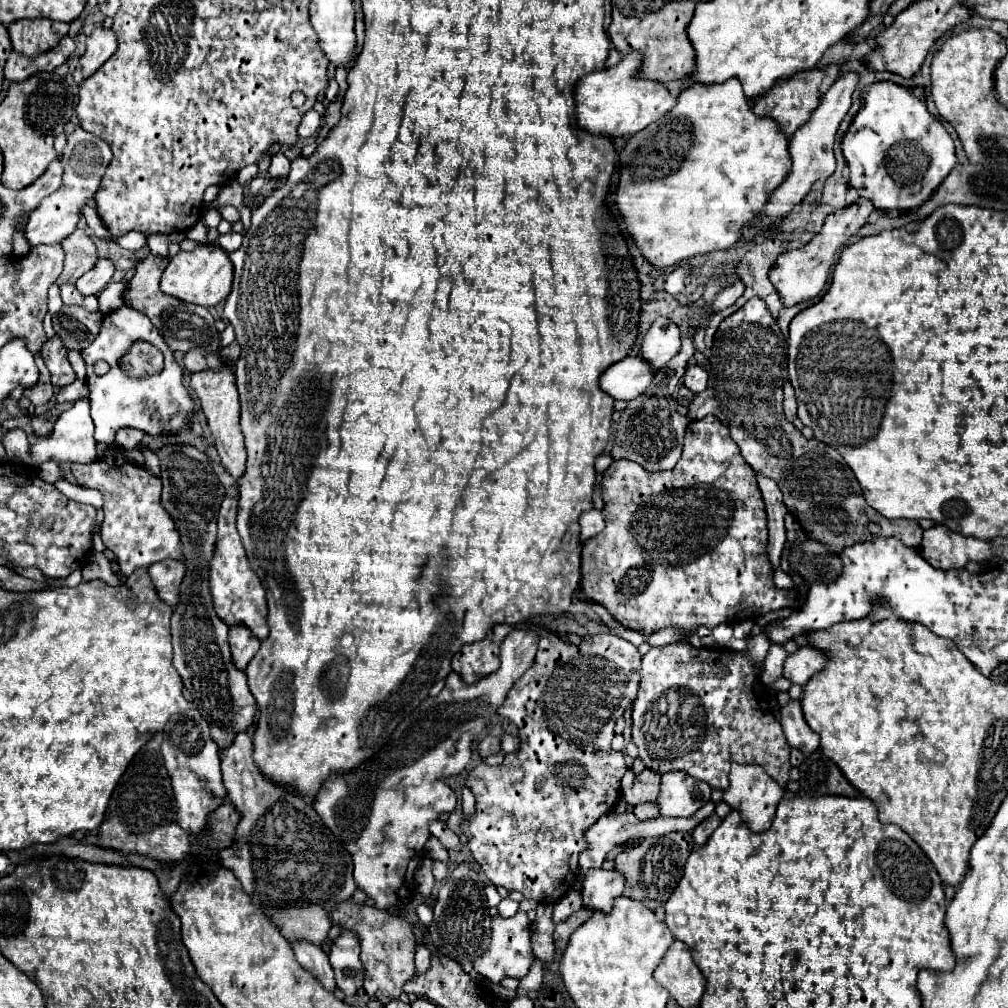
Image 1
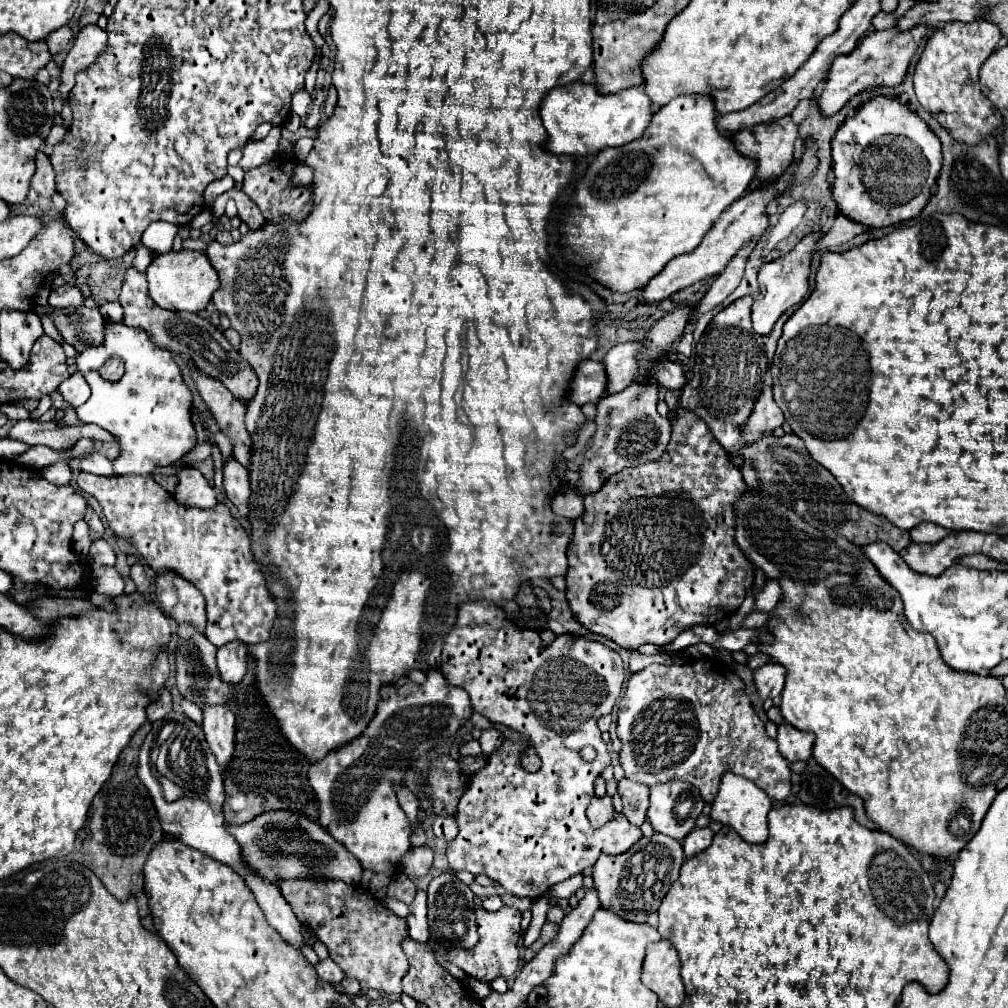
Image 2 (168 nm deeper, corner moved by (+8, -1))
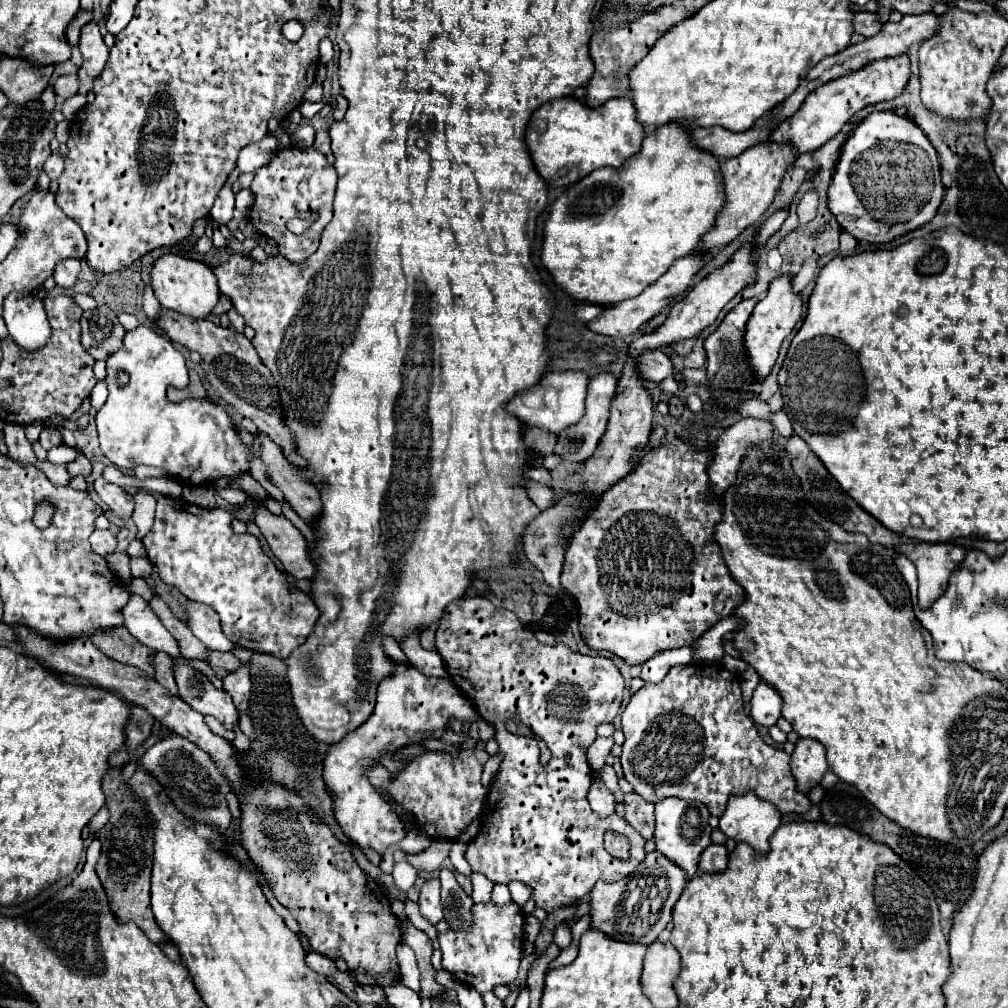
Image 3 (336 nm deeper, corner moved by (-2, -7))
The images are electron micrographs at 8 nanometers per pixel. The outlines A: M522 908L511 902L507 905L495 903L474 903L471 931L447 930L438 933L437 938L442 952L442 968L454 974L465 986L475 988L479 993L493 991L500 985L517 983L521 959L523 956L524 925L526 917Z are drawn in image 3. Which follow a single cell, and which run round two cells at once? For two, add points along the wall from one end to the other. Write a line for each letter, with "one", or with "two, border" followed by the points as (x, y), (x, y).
A: one

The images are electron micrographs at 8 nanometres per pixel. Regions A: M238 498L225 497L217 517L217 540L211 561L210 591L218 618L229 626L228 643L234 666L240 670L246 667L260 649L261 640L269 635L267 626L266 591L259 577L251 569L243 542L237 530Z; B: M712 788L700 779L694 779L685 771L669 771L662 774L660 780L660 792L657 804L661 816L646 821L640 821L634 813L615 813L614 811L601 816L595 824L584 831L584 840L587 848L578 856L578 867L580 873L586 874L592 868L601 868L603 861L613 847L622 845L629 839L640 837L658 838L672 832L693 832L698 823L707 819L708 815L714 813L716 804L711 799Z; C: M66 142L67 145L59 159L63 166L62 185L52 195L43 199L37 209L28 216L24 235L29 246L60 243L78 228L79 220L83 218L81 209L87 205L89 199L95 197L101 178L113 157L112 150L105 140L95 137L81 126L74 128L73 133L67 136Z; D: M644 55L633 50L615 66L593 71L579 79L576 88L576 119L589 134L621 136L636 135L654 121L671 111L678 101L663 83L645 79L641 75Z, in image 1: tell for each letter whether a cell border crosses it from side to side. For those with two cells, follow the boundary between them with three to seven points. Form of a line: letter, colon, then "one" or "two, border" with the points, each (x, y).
A: two, border (229, 626), (243, 623), (260, 640)
B: two, border (709, 800), (689, 816), (661, 816)
C: one
D: one

